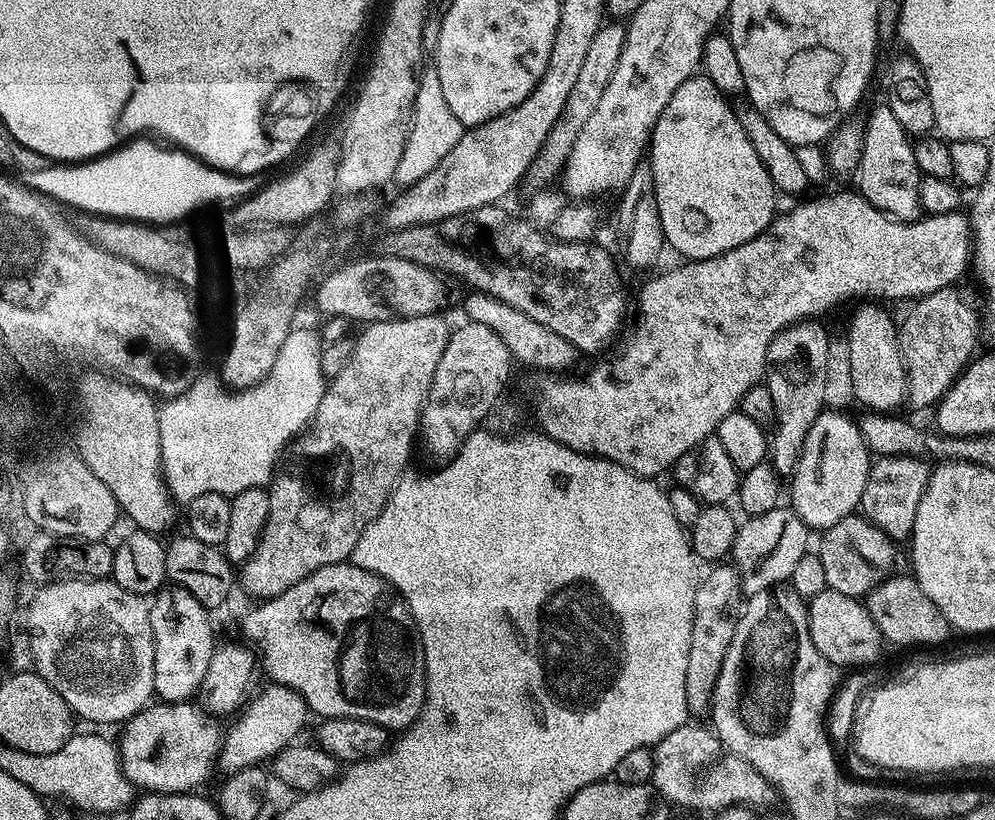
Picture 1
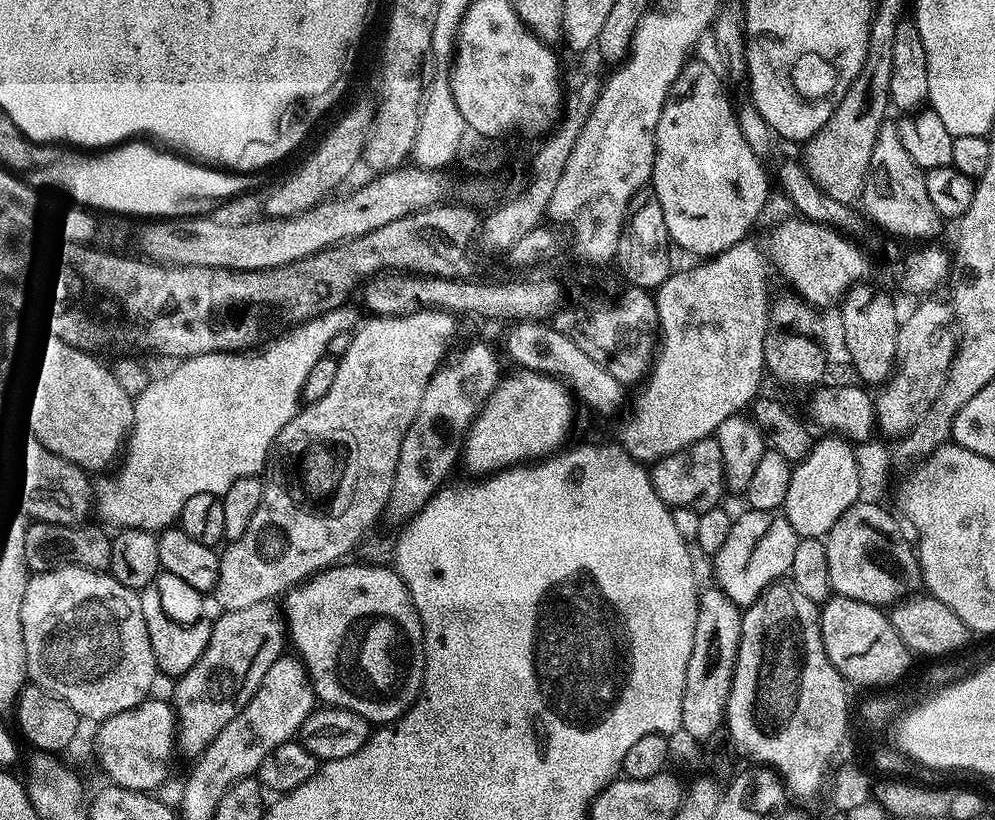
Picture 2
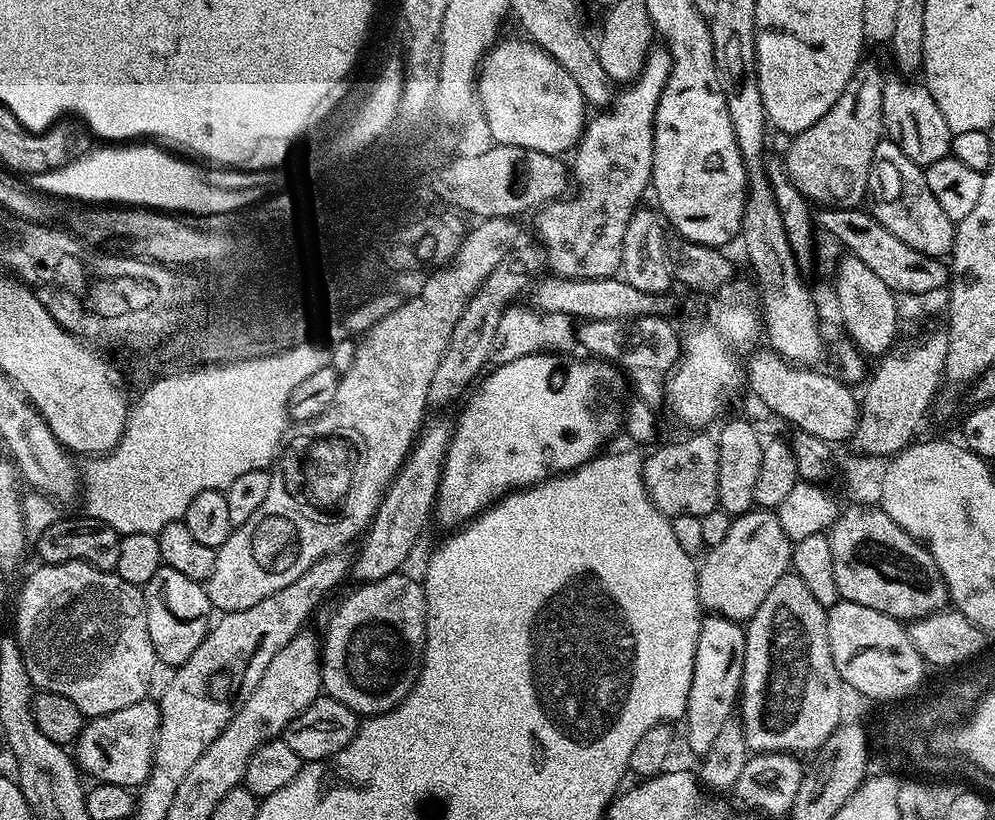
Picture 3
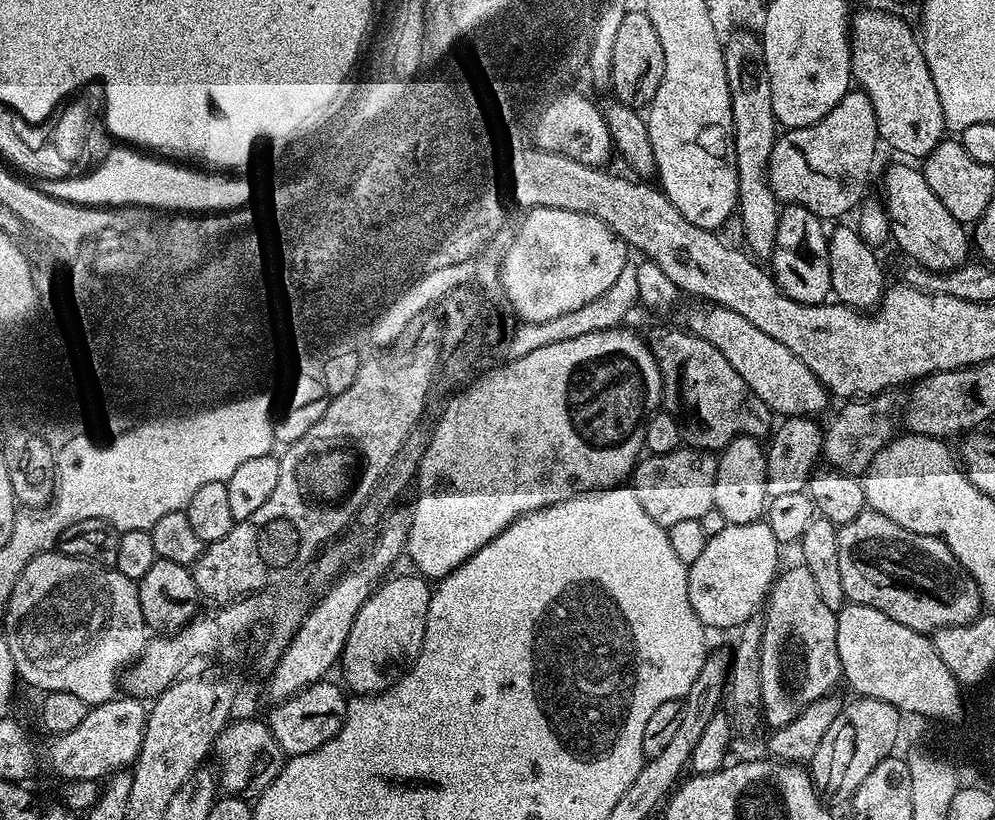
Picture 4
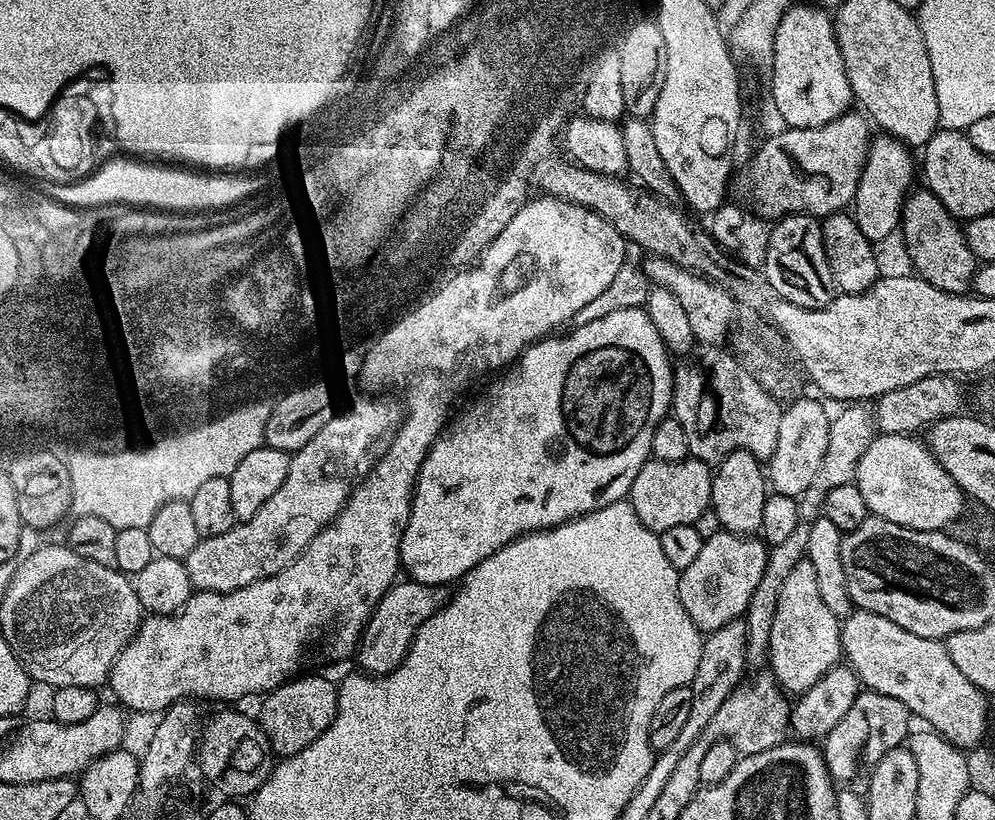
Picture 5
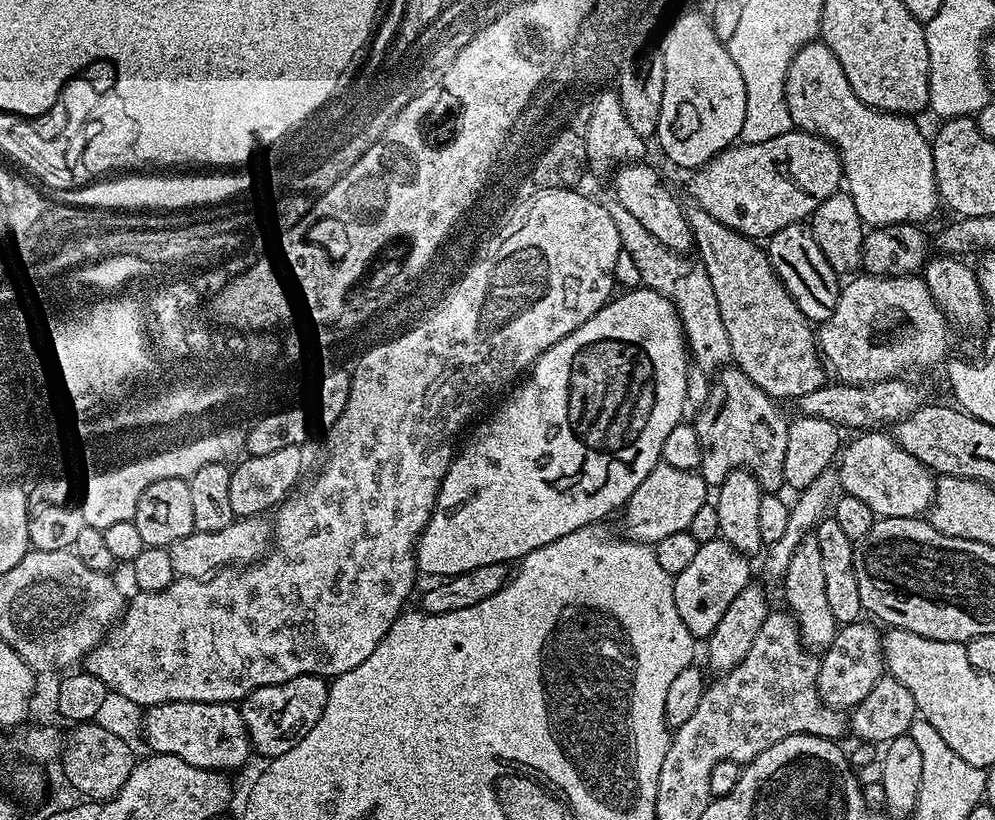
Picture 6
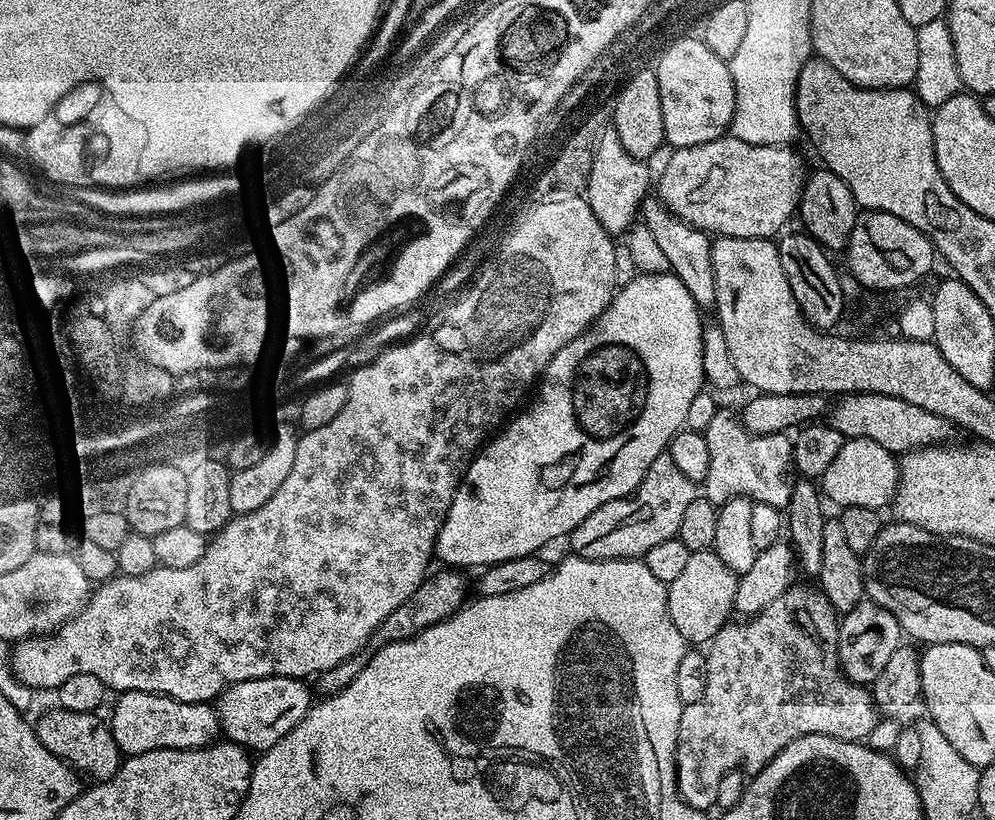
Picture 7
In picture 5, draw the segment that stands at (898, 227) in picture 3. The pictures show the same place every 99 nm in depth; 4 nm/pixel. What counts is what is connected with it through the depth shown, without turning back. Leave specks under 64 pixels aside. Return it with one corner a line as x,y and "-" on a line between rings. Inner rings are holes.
927,187
918,188
904,197
904,208
900,212
904,248
916,267
913,268
915,275
930,282
930,286
938,286
947,292
967,293
972,286
972,277
976,275
978,261
970,250
965,229

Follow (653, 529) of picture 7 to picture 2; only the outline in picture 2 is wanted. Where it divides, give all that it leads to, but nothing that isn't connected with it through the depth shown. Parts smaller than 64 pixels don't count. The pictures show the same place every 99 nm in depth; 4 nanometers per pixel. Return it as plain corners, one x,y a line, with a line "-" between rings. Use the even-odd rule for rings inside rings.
714,438
699,440
651,465
652,485
669,508
689,508
705,512
717,507
726,496
722,450

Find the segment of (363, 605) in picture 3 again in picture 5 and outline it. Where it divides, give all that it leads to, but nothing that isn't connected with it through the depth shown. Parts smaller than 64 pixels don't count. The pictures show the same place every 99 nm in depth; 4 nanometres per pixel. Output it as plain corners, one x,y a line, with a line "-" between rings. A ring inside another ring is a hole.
408,578
403,582
393,584
390,591
376,603
364,633
360,635
360,643
354,653
354,660
361,664
365,673
374,676
384,676
392,672
404,661
412,639
418,630
435,612
443,608
449,599
450,592
447,587
434,584
420,584

